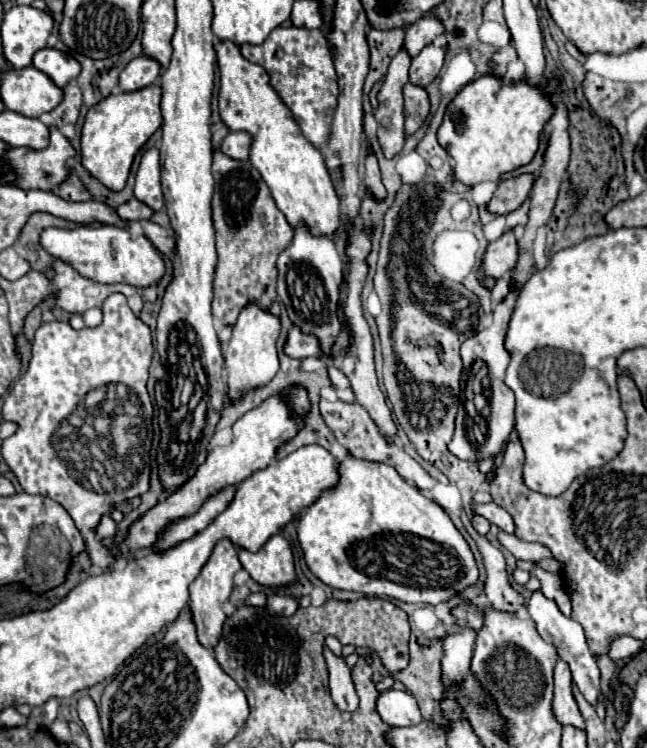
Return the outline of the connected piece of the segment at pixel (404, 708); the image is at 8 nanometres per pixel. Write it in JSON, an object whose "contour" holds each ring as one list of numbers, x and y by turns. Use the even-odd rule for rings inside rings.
{"contour":[[386,690,378,698,378,714,388,726,414,726,422,722,420,708,410,692]]}

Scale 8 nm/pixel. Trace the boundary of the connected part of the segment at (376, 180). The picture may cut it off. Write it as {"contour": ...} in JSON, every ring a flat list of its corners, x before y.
{"contour":[[374,154,366,156,366,170,364,170,364,186,370,188,374,192,376,198,384,198,386,190,380,182,380,170,378,170,378,162,374,158]]}

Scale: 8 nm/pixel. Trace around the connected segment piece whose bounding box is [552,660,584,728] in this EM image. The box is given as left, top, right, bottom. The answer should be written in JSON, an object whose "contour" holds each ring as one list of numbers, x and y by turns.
{"contour":[[558,660,554,668,554,716,560,724,584,728,584,718,572,696,572,674,564,660]]}

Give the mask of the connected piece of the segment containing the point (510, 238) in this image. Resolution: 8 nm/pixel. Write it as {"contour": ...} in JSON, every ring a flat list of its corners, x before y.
{"contour":[[512,230,504,232,496,242,488,244,488,250,484,254,484,274,490,278,504,278,518,260,518,246,516,236]]}

